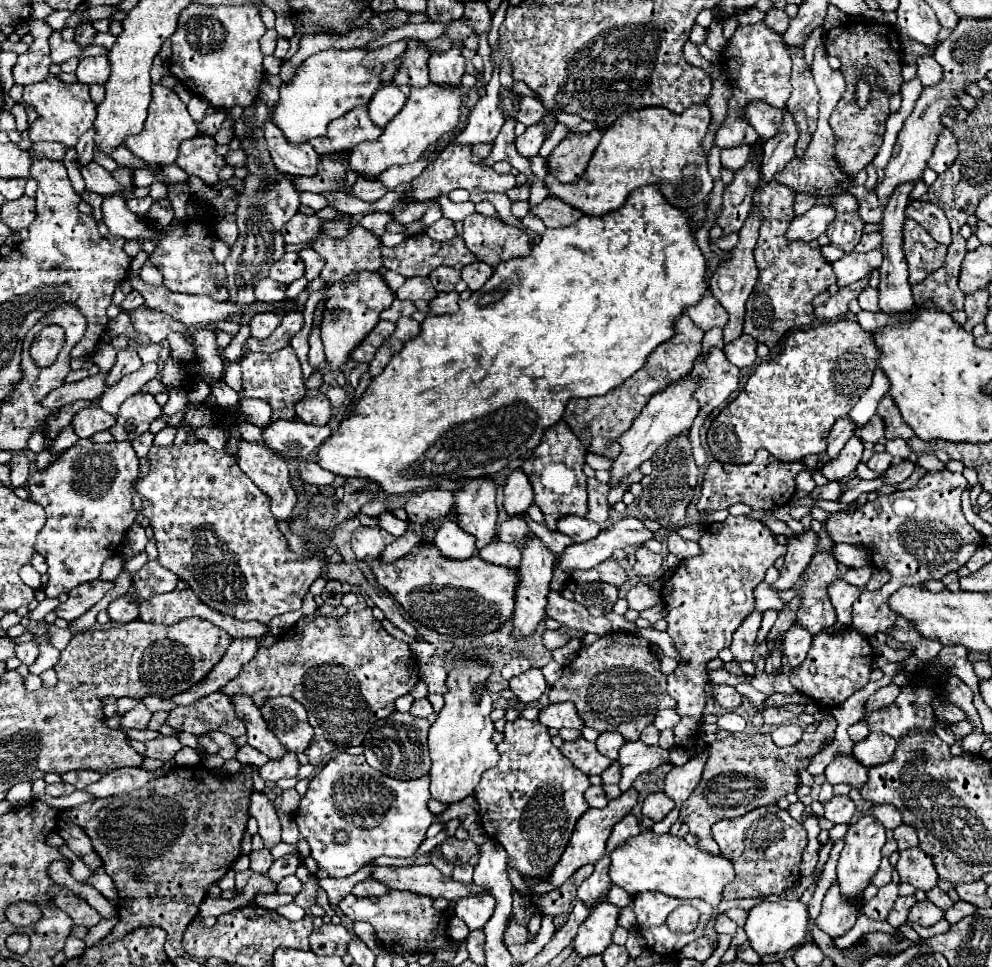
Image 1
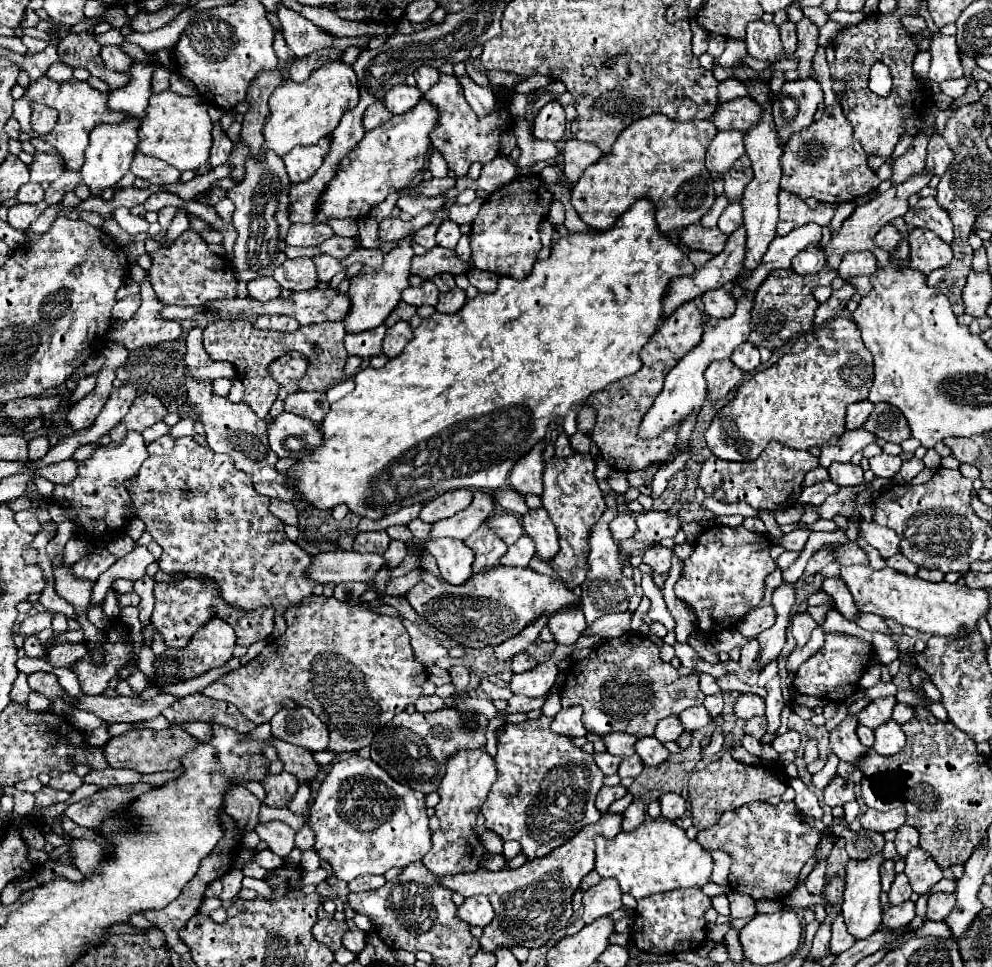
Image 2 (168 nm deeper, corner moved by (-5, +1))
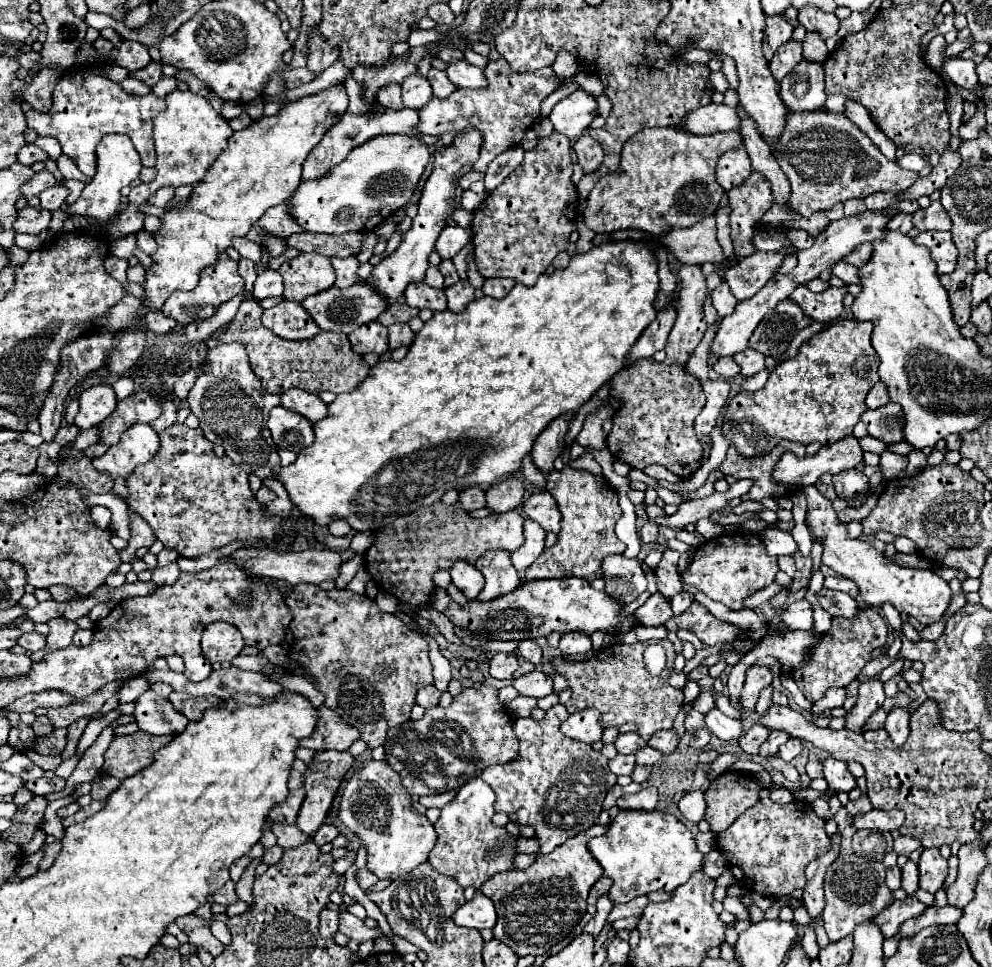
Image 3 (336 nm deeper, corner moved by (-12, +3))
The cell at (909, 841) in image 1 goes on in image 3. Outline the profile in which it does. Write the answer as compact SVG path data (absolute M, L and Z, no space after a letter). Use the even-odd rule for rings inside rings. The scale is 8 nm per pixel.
M900 835L898 839L894 839L894 851L898 853L898 855L910 855L912 851L916 851L916 849L920 849L922 847L922 843L920 843L920 839L916 839L916 837L910 837L910 835Z

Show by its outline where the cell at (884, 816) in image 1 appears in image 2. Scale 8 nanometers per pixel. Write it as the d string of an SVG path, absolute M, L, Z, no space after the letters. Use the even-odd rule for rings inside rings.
M899 807L899 809L885 811L885 813L875 811L875 809L867 809L859 817L859 823L861 823L863 829L871 829L871 831L879 831L879 833L895 831L905 823L905 809Z

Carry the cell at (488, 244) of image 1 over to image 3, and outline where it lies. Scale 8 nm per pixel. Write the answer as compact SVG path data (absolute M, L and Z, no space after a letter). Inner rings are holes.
M554 131L550 137L538 141L538 145L524 155L524 161L480 203L480 207L474 211L472 221L472 245L482 277L510 277L532 287L536 279L546 271L546 267L554 261L554 257L560 251L568 249L568 237L576 229L578 205L576 185L572 185L570 175L570 139Z

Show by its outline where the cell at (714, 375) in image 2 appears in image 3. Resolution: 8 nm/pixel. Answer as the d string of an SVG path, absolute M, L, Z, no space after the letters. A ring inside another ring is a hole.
M722 357L720 361L716 361L712 365L712 369L716 371L716 375L720 375L722 379L730 379L730 377L736 377L740 373L740 367L738 363L732 359L732 357Z

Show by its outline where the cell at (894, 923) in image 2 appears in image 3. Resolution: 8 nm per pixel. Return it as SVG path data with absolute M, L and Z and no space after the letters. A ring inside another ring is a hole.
M906 897L902 901L894 901L876 917L876 925L880 925L880 931L884 933L884 937L892 937L892 935L896 935L898 927L904 921L918 917L920 913L924 913L924 909L926 909L926 905L920 903L916 897Z

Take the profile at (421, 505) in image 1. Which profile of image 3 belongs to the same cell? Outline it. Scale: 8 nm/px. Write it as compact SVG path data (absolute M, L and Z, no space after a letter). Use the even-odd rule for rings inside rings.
M466 487L466 489L462 489L458 503L460 503L466 511L482 509L482 507L486 505L486 501L484 501L484 489L482 489L482 487Z

